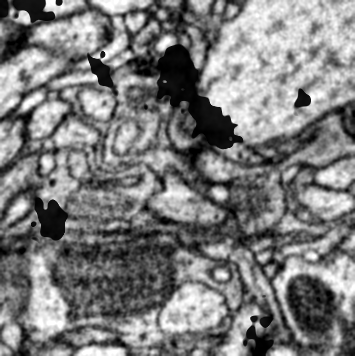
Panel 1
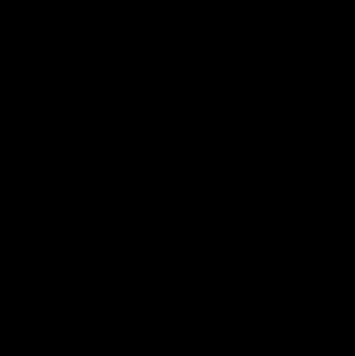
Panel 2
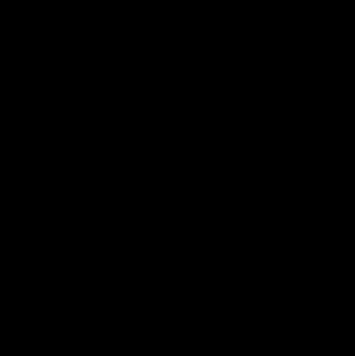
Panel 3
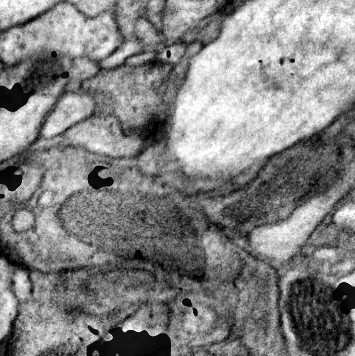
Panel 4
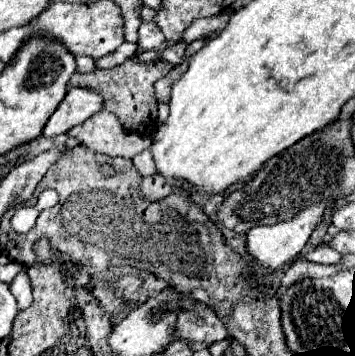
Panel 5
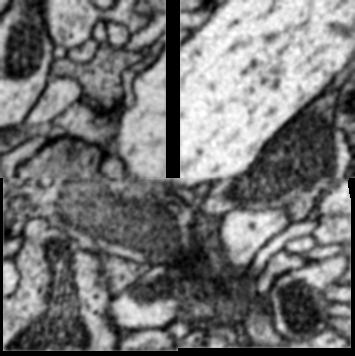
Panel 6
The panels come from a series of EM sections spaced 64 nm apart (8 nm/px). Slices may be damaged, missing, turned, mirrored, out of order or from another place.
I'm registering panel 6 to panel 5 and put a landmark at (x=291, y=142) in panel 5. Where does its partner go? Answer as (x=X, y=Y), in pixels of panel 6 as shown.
(x=276, y=132)

